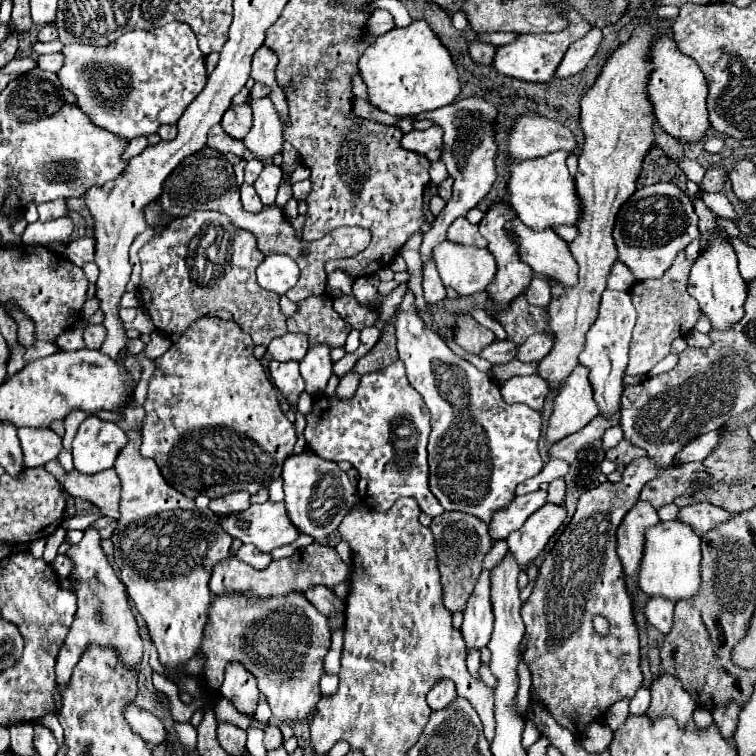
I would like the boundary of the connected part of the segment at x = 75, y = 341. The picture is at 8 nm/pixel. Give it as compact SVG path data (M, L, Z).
M72 326L68 330L64 330L58 338L56 338L56 346L60 350L80 350L84 346L82 342L82 332L84 332L84 326Z

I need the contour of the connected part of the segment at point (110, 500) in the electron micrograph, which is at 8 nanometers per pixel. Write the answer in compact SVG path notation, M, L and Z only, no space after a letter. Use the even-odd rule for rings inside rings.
M58 460L50 462L48 470L56 476L62 488L72 498L82 498L92 502L104 516L118 518L118 502L120 502L120 478L116 476L114 468L98 472L98 474L80 474L78 470L64 472Z

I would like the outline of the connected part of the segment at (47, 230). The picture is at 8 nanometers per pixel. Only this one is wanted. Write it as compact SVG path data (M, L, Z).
M70 216L58 218L54 222L46 222L46 224L34 222L34 224L26 226L26 230L22 234L22 242L24 244L34 244L34 246L58 244L58 242L68 244L70 236L72 236L72 230L74 230L74 224L72 224Z

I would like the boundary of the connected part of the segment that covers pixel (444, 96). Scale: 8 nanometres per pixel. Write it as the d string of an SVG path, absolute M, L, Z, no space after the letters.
M414 20L406 28L392 28L390 32L378 36L374 44L368 46L368 50L364 50L360 56L358 70L366 84L368 102L396 118L442 108L452 104L460 94L456 66L448 50L424 20Z

